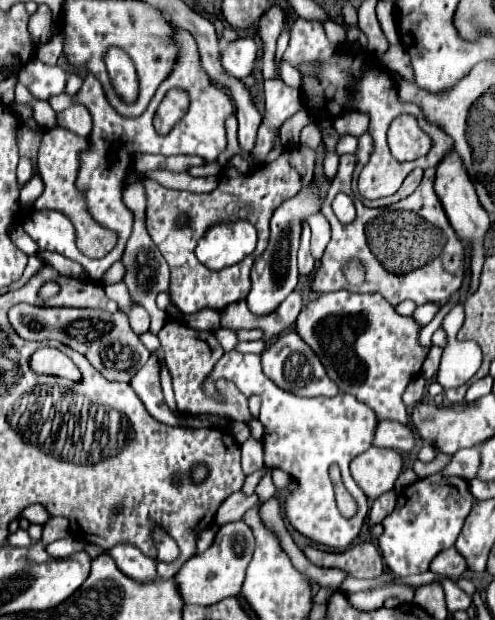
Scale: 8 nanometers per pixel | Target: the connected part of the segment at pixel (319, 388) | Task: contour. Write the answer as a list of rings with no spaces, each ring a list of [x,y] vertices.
[[[295,330],[281,334],[271,346],[267,346],[265,352],[261,354],[261,362],[263,362],[263,372],[269,378],[273,378],[273,382],[279,388],[283,388],[291,394],[297,394],[297,396],[335,396],[339,392],[337,384],[327,376],[317,354],[313,354],[309,344],[305,344],[305,340],[301,340],[301,336]]]

